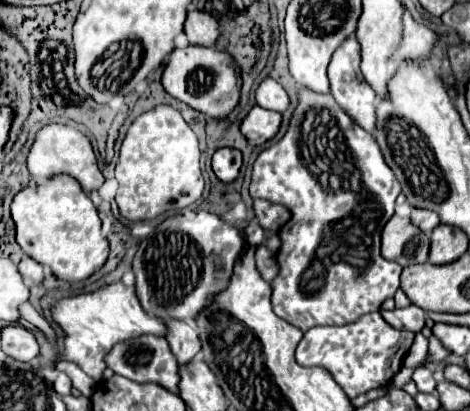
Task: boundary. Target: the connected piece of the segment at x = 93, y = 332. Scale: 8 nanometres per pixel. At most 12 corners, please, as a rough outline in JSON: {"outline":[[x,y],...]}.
{"outline":[[123,282],[59,300],[59,360],[95,382],[115,344],[167,326]]}

